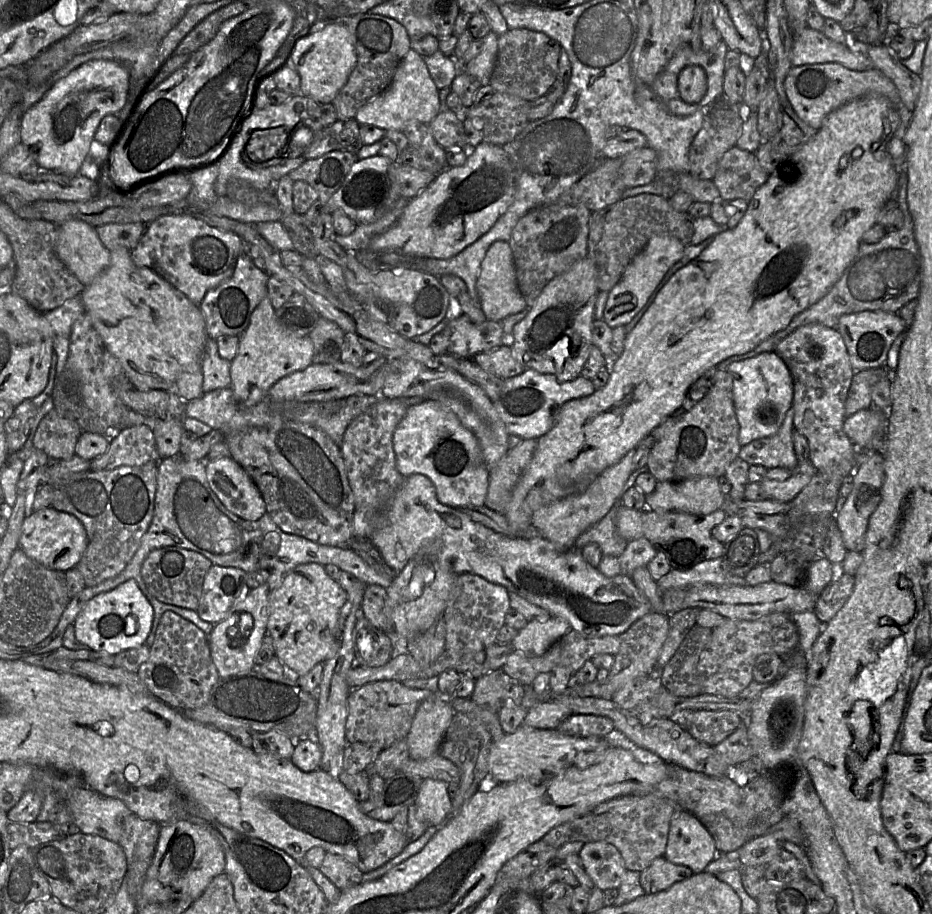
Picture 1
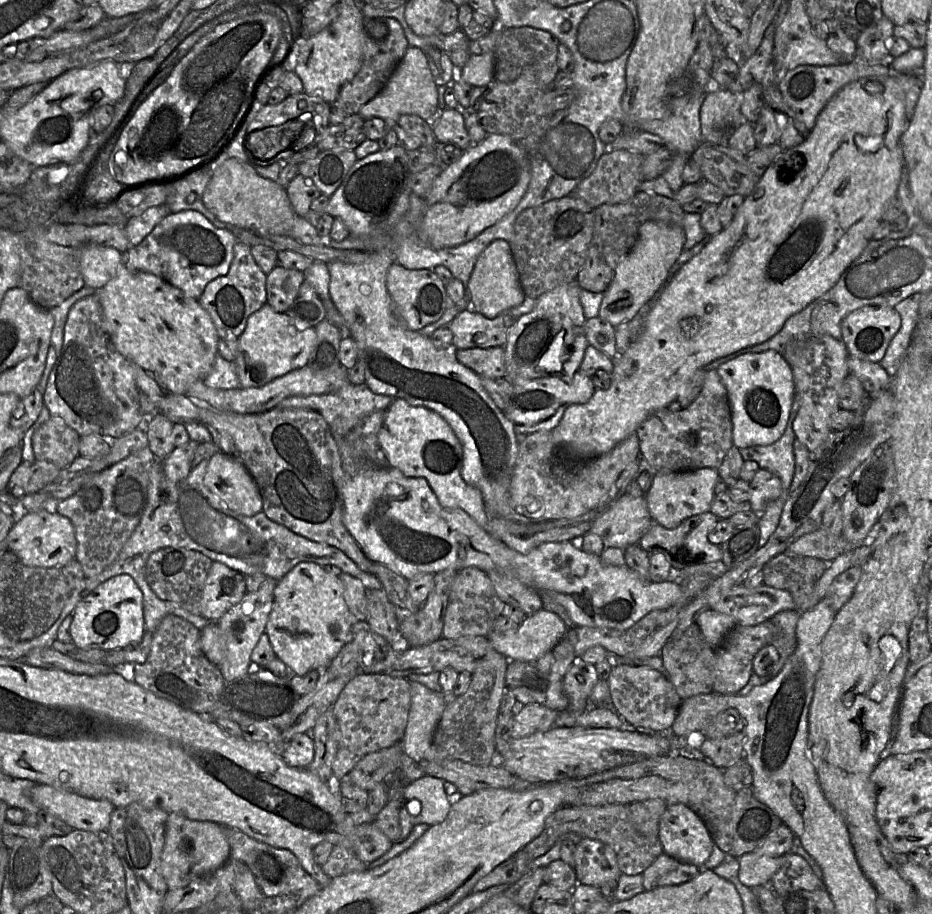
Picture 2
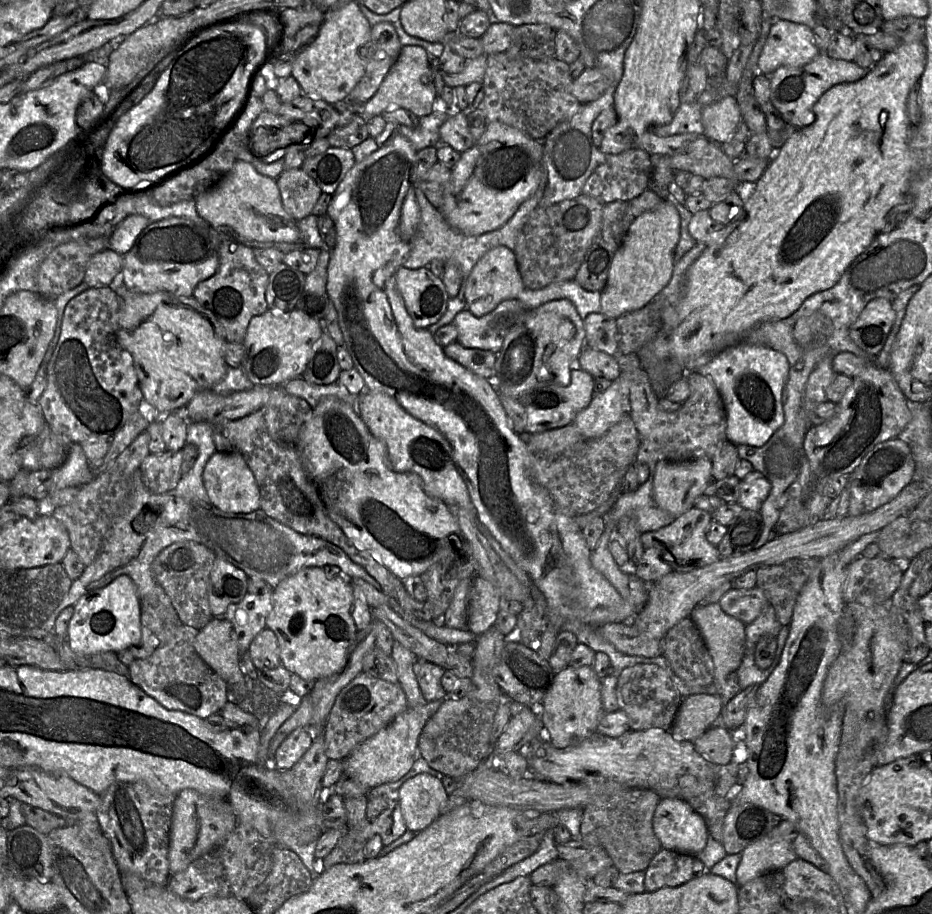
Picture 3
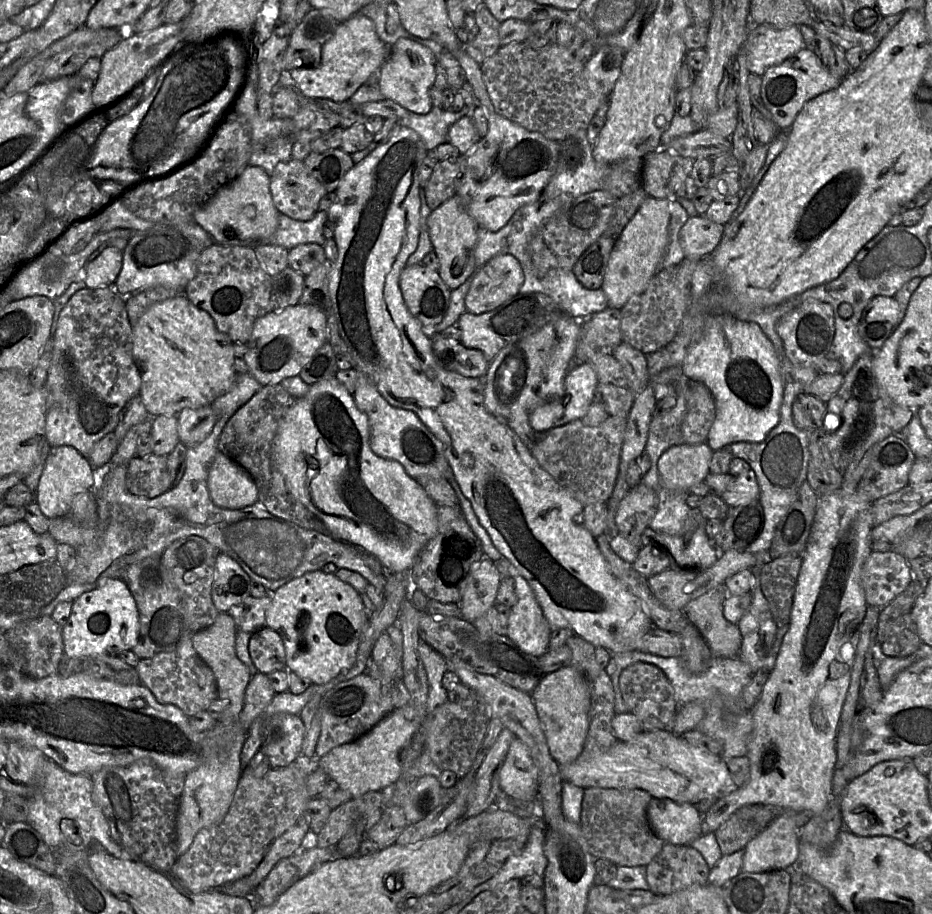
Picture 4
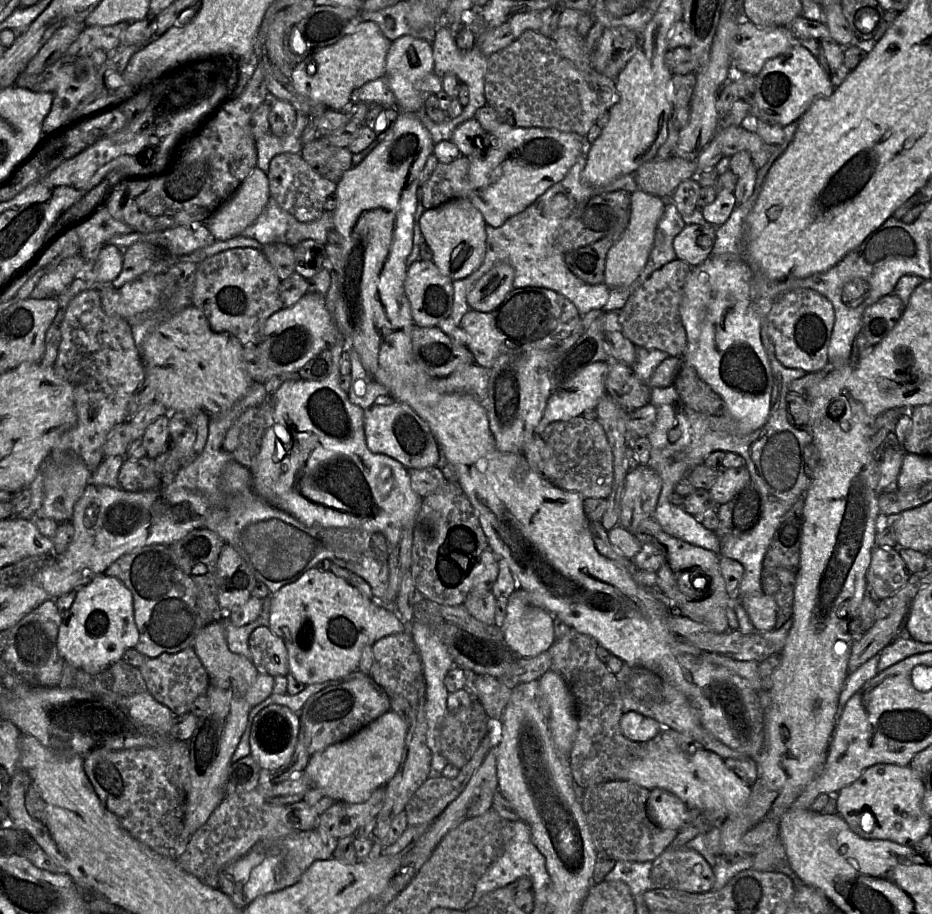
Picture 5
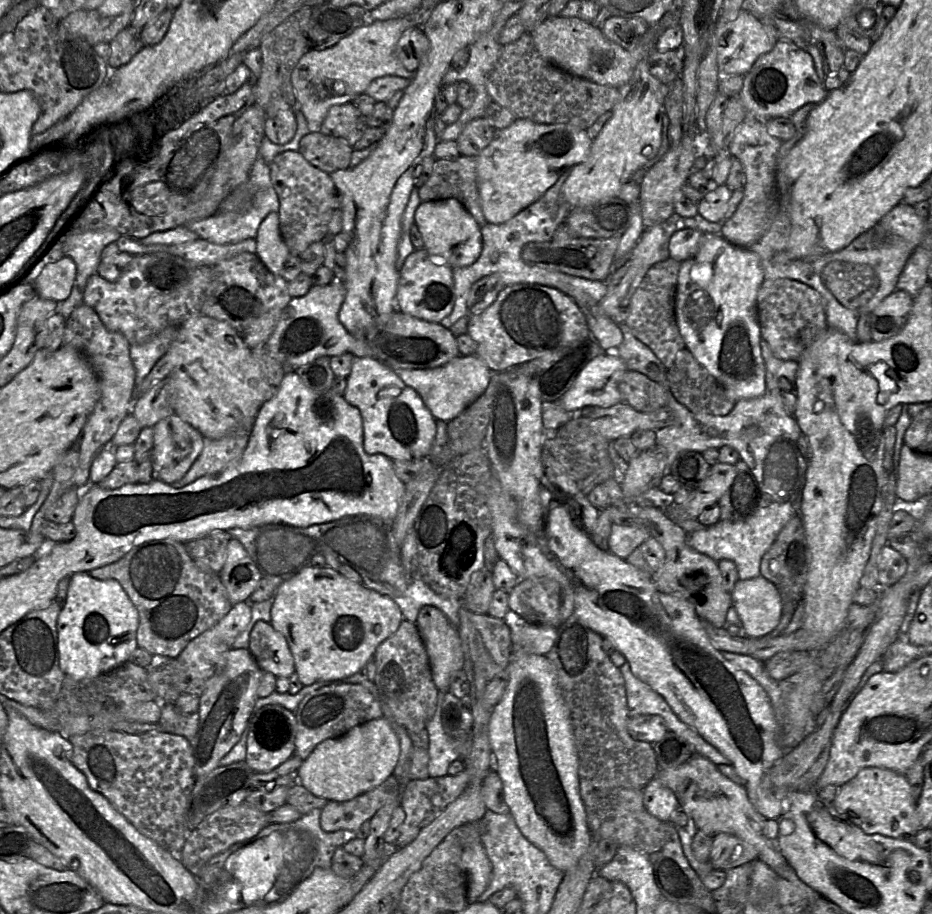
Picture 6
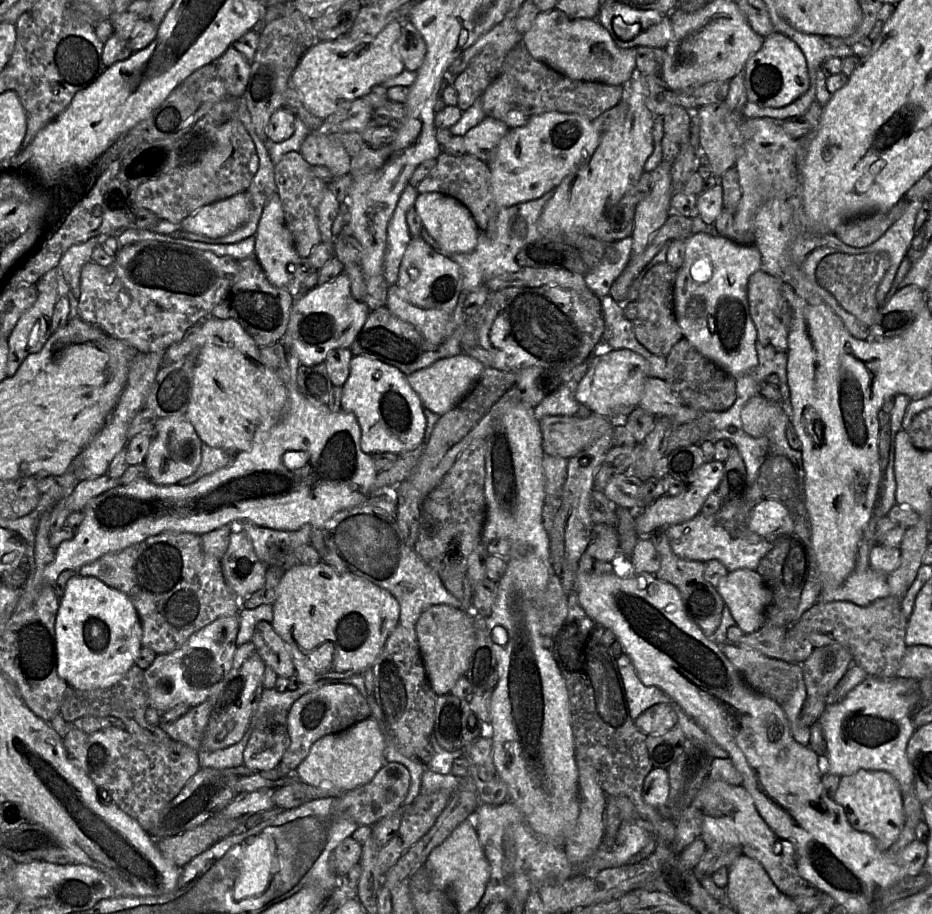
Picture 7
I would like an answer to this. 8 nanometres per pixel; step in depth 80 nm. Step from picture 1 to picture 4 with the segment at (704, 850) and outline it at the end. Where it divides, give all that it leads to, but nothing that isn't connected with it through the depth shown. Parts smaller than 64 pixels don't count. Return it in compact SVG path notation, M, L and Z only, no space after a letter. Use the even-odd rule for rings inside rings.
M653 797L647 817L655 834L668 844L690 845L702 835L702 817L696 805Z

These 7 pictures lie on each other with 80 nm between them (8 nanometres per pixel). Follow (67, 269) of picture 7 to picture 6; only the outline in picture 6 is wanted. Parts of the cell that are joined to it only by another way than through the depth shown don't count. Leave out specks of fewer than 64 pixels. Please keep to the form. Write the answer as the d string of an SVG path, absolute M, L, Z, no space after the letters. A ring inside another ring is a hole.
M102 228L83 232L71 232L69 230L62 238L64 256L68 256L73 259L76 264L75 284L81 291L84 291L89 277L98 273L104 247L112 242L117 242L122 235L122 233L115 229Z

